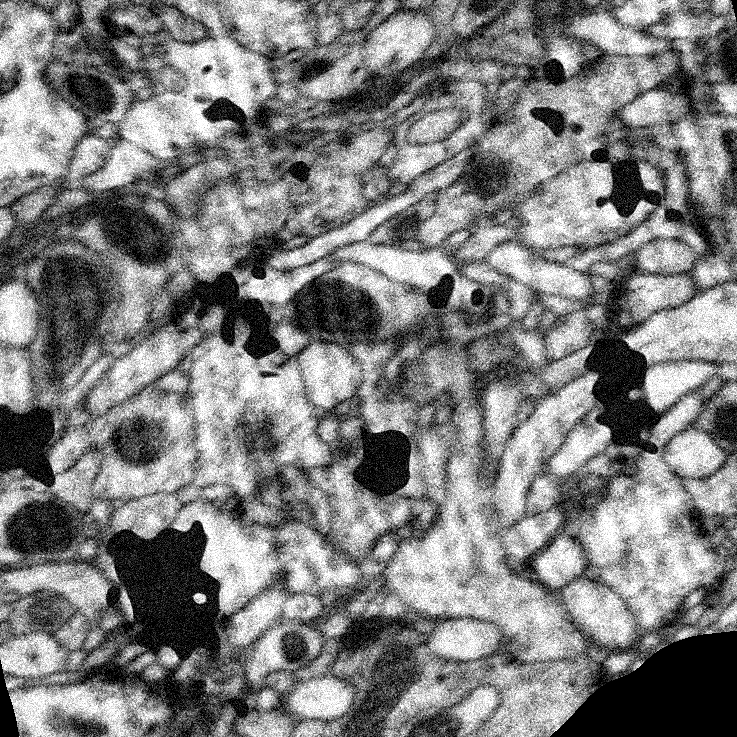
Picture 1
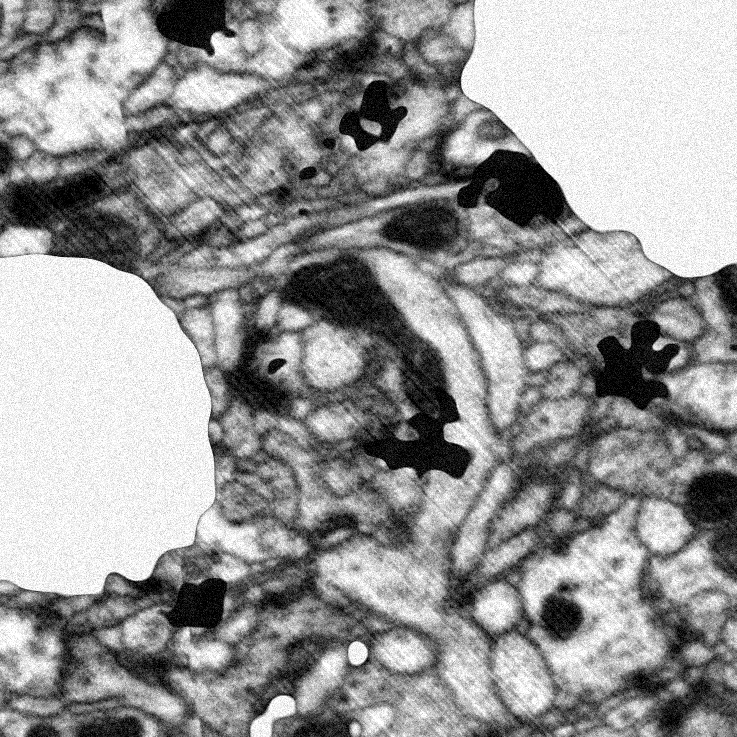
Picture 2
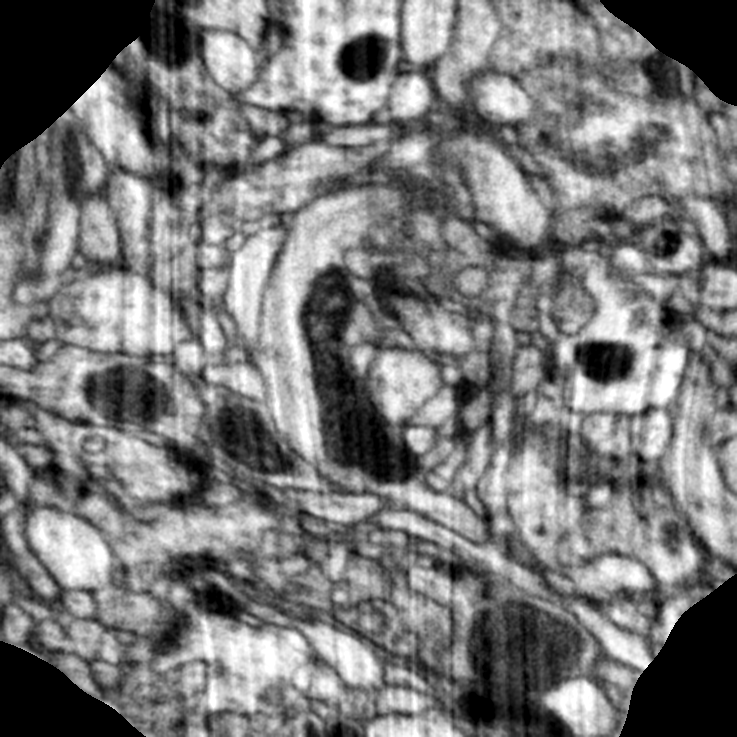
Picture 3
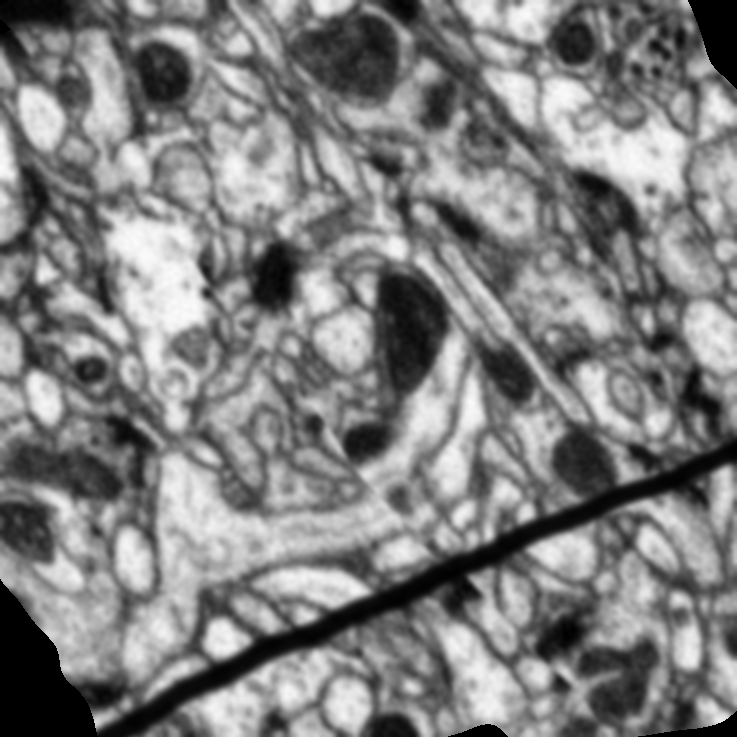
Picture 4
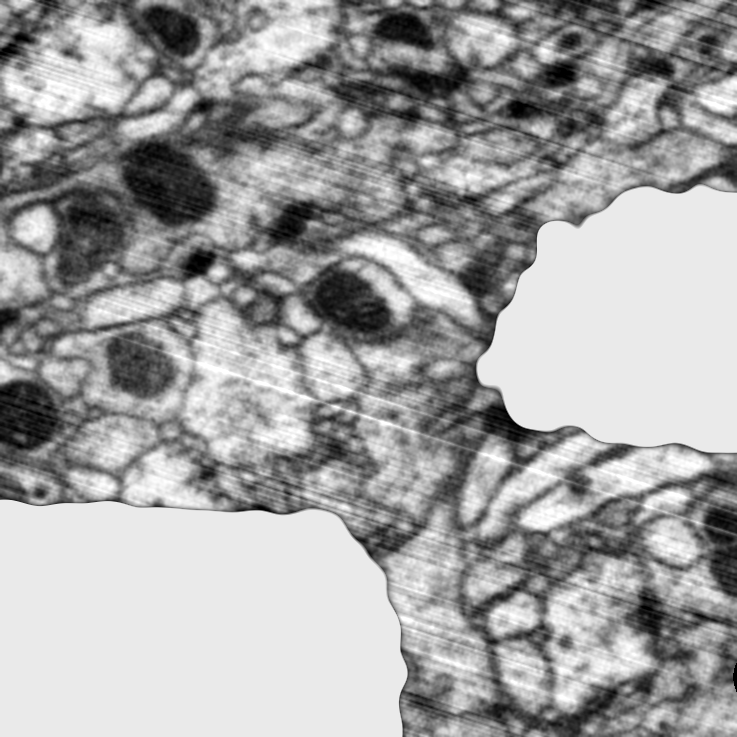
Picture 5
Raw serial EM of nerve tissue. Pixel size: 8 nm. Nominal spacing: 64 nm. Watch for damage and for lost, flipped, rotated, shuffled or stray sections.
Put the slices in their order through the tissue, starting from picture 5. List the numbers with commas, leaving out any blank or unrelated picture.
5, 1, 4, 2, 3

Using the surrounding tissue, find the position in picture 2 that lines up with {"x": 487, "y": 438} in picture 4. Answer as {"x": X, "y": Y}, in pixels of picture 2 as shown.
{"x": 471, "y": 272}

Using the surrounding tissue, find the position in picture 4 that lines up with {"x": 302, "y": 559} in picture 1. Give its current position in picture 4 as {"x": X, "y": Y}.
{"x": 181, "y": 371}

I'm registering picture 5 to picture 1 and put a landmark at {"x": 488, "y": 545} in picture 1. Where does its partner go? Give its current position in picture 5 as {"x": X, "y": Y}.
{"x": 448, "y": 580}

